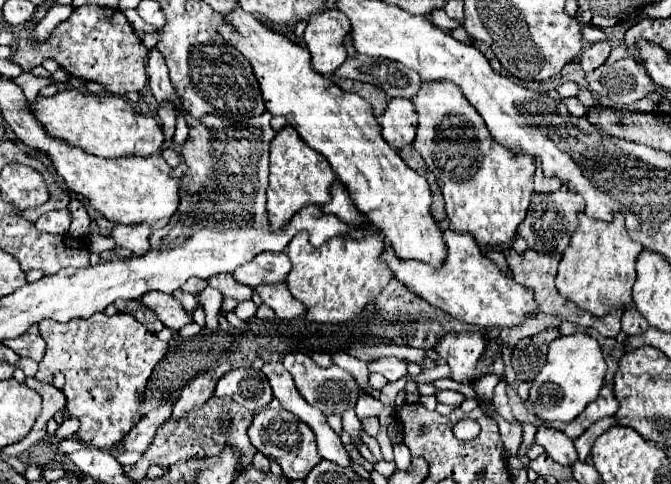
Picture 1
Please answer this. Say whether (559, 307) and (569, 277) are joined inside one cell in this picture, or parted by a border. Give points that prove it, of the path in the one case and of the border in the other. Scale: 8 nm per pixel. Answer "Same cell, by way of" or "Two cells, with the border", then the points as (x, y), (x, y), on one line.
Two cells, with the border (562, 254), (562, 260), (558, 265), (555, 280), (560, 295), (589, 311), (592, 315), (596, 315), (596, 317), (603, 317), (608, 311), (616, 309)

